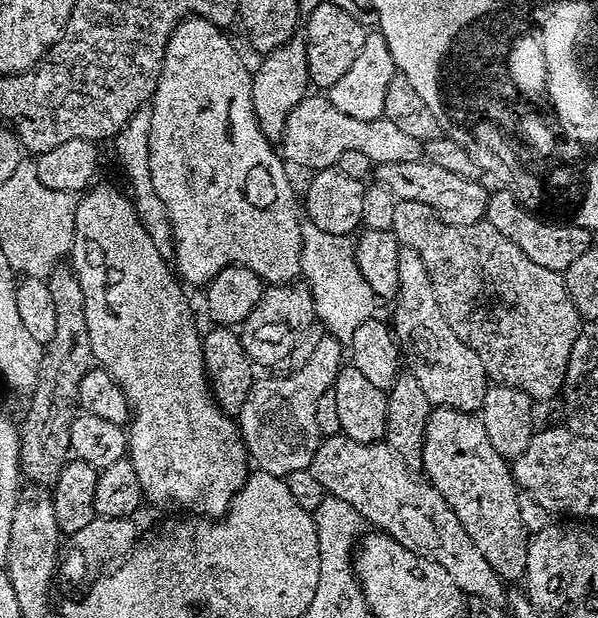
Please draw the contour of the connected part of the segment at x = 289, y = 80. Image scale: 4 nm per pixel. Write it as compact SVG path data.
M296 33L280 49L270 52L260 62L251 76L253 108L256 109L258 124L266 139L276 143L282 138L288 113L306 97L310 87L305 36Z

